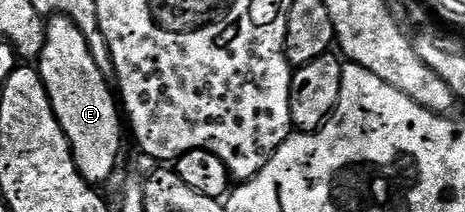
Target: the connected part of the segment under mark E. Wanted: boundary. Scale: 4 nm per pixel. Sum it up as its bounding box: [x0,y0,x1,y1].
[36,16,124,186]

